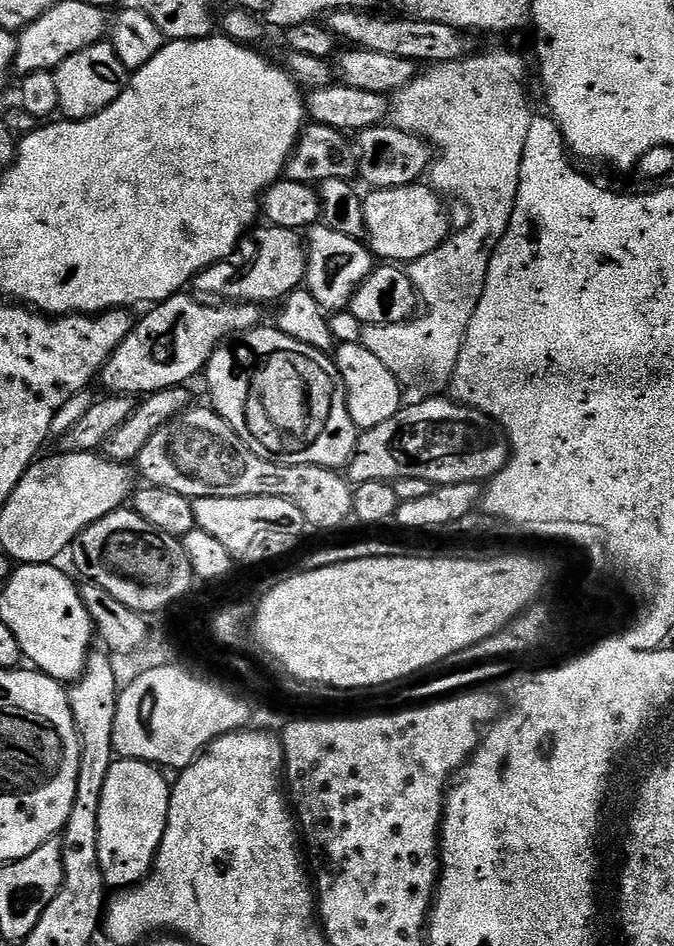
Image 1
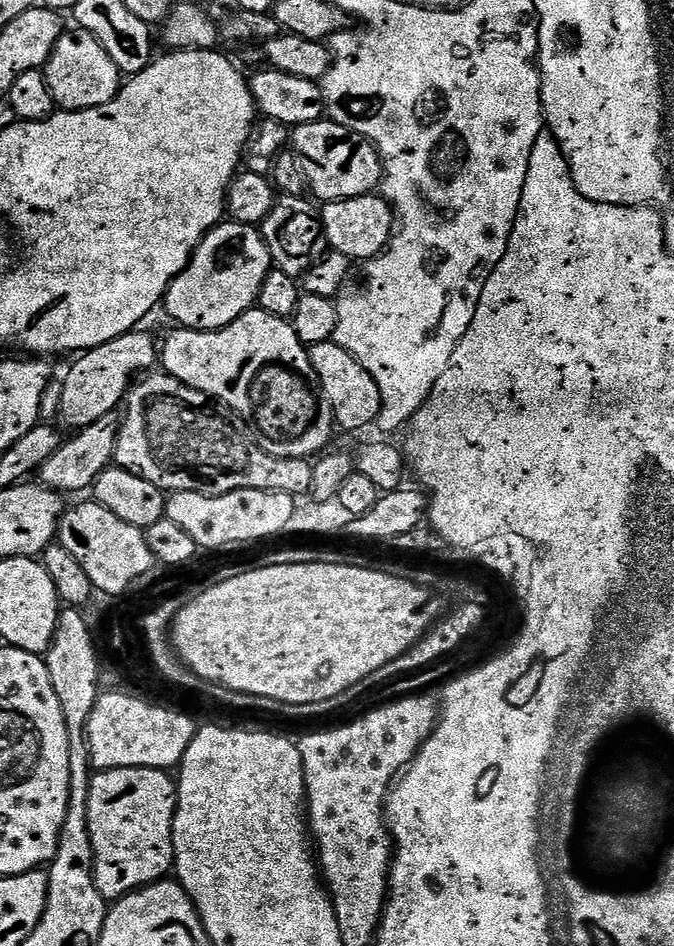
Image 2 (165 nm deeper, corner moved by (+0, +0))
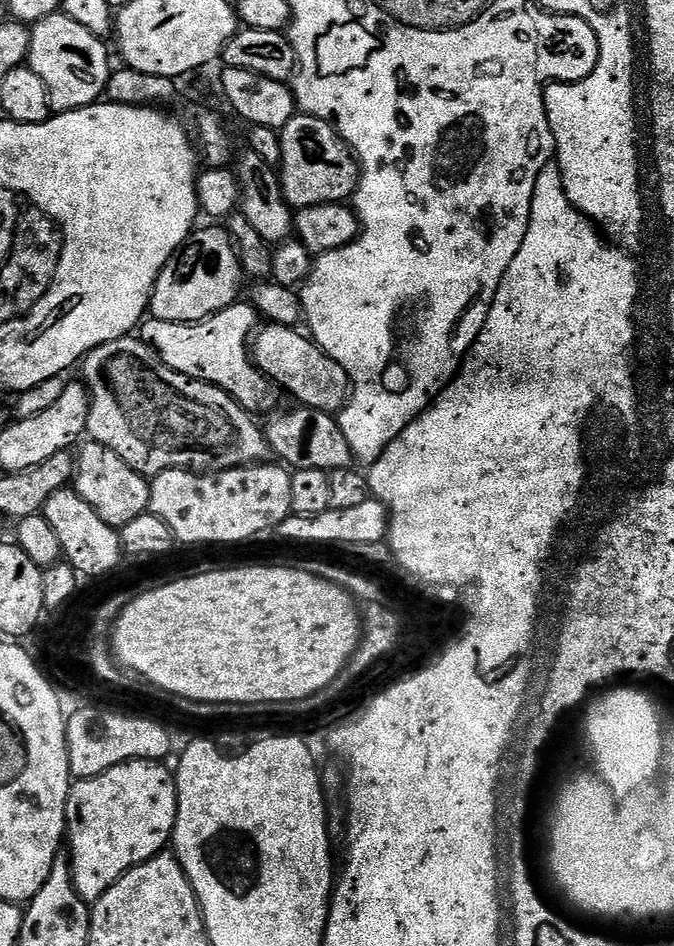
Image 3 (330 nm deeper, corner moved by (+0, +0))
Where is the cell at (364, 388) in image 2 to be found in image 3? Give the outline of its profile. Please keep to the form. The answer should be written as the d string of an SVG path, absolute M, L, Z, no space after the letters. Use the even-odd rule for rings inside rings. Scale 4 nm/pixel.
M269 323L268 328L261 327L254 336L254 363L277 389L289 392L297 405L313 408L320 412L339 413L348 403L350 385L346 370L334 362L317 346L316 341L303 331L287 324Z

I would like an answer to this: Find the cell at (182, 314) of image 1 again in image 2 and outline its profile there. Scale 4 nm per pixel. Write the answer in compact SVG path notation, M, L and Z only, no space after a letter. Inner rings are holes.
M133 330L97 348L77 355L72 369L62 376L62 402L59 423L68 430L79 430L98 422L106 414L116 412L127 397L137 374L147 373L158 364L158 340L144 330Z

